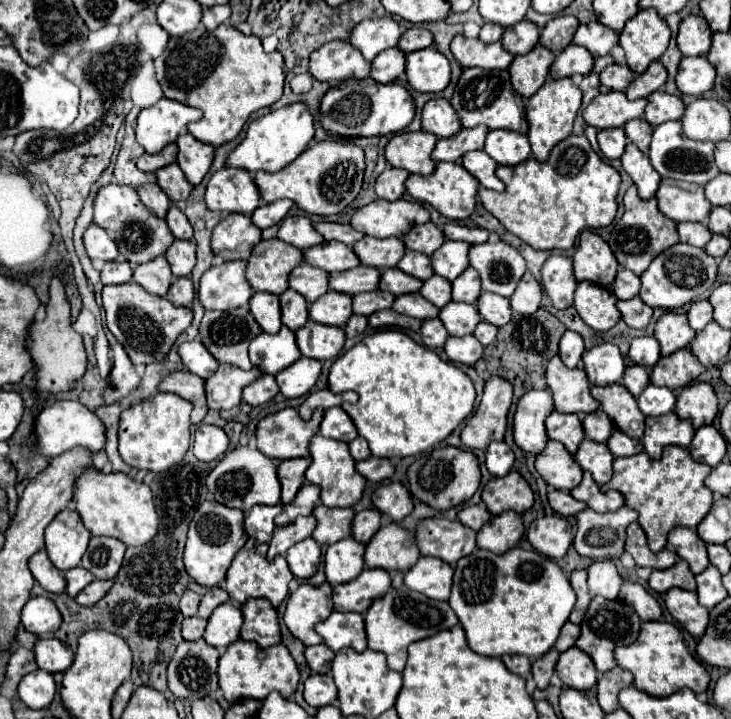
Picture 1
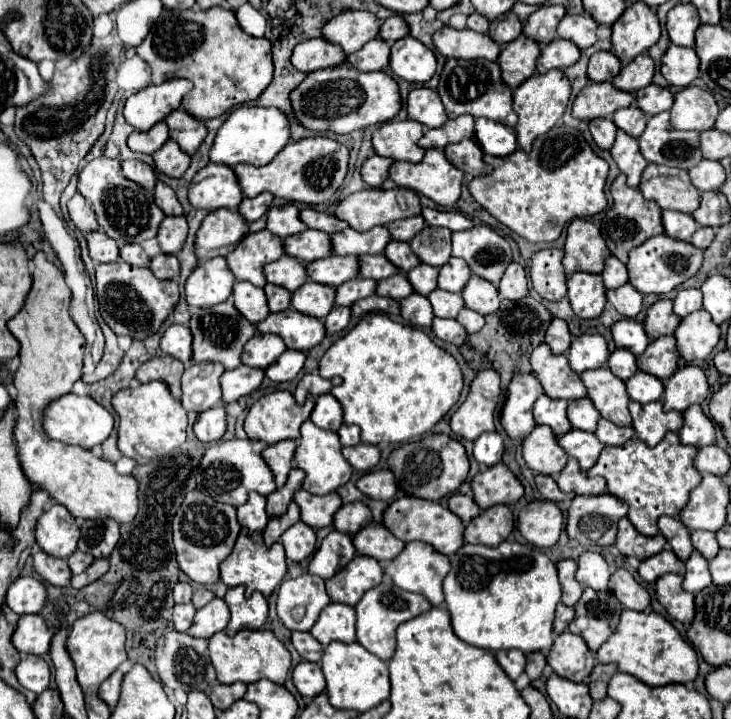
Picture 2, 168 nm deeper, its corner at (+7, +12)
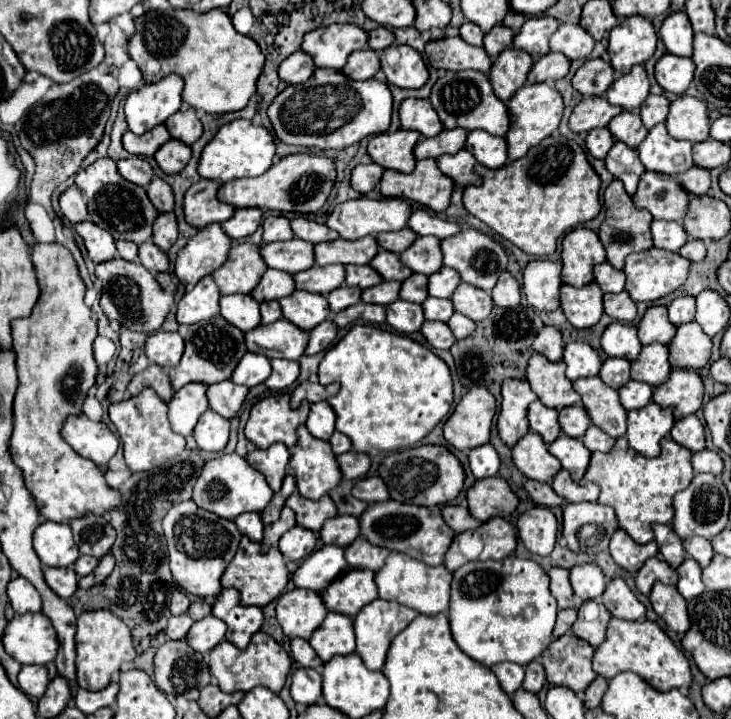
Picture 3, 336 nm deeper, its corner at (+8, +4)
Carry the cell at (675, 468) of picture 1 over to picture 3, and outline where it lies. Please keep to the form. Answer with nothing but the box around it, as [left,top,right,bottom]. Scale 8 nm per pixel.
[582,436,692,544]

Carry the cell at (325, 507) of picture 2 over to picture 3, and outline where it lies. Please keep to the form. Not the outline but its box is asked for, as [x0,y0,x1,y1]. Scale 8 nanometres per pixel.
[286,492,338,532]

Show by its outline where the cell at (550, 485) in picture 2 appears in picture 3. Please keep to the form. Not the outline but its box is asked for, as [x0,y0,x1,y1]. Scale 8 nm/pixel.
[524,480,564,506]

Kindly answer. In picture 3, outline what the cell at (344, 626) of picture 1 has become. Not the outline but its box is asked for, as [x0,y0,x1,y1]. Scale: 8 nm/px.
[310,612,356,662]

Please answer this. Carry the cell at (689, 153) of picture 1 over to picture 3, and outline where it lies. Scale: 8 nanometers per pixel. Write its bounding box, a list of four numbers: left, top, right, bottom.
[638,124,694,174]

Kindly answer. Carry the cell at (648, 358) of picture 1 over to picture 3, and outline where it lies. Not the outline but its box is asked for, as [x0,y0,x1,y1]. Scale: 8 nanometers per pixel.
[600,322,642,360]

